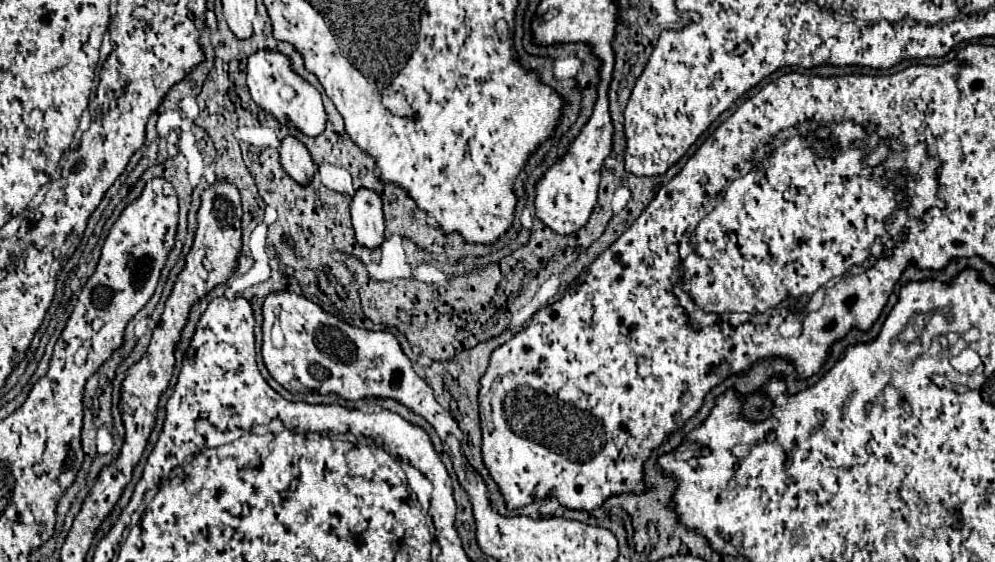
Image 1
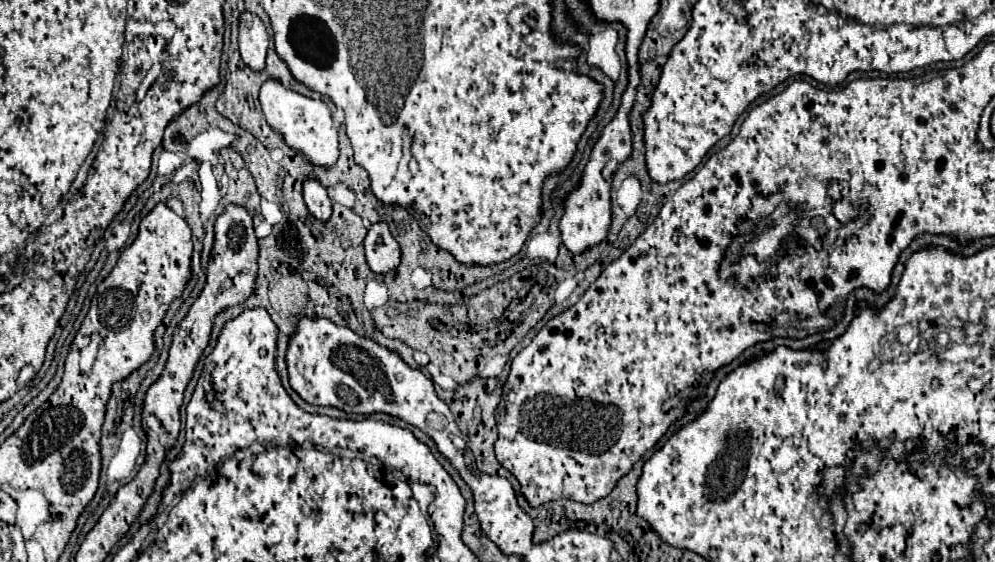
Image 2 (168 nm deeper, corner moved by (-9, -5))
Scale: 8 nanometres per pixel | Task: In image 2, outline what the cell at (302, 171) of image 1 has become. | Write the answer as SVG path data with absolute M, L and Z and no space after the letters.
M307 178L303 182L303 194L305 194L305 204L309 208L309 212L317 218L317 220L329 220L331 216L331 200L327 196L327 188L321 186L319 180L315 178Z

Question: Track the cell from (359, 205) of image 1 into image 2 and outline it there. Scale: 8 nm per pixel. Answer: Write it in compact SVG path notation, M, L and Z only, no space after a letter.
M375 222L369 226L365 236L365 254L369 268L375 274L385 274L399 266L399 244L391 236L387 222Z

